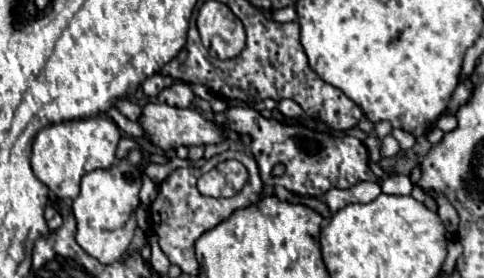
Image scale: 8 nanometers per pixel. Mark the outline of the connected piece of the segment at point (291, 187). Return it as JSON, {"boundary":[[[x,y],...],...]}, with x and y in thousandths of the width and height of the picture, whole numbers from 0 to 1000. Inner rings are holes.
{"boundary":[[[504,385],[471,392],[471,457],[488,478],[517,486],[517,543],[533,586],[545,665],[583,665],[603,694],[661,716],[678,680],[690,673],[723,680],[752,651],[781,651],[781,637],[760,601],[760,536],[736,493],[690,493],[682,478],[636,464],[620,442],[587,442],[574,428],[550,428],[541,414],[525,421],[525,392]],[[570,586],[591,594],[591,622],[583,637],[558,637],[558,608]]]}

